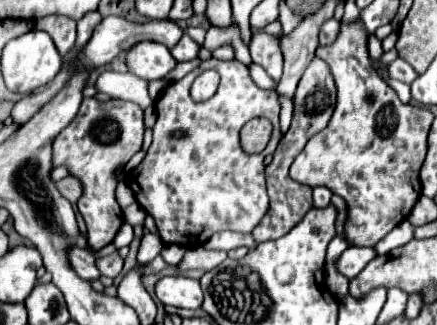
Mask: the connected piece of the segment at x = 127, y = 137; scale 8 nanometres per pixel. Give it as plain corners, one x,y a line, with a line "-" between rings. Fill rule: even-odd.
84,98
78,116
66,126
54,140
54,166
66,166
72,176
84,184
84,196
78,200
88,226
88,242
94,250
108,246
124,222
123,212
116,201
116,168
128,162
142,146
144,114
134,102
112,98
98,102
96,98

